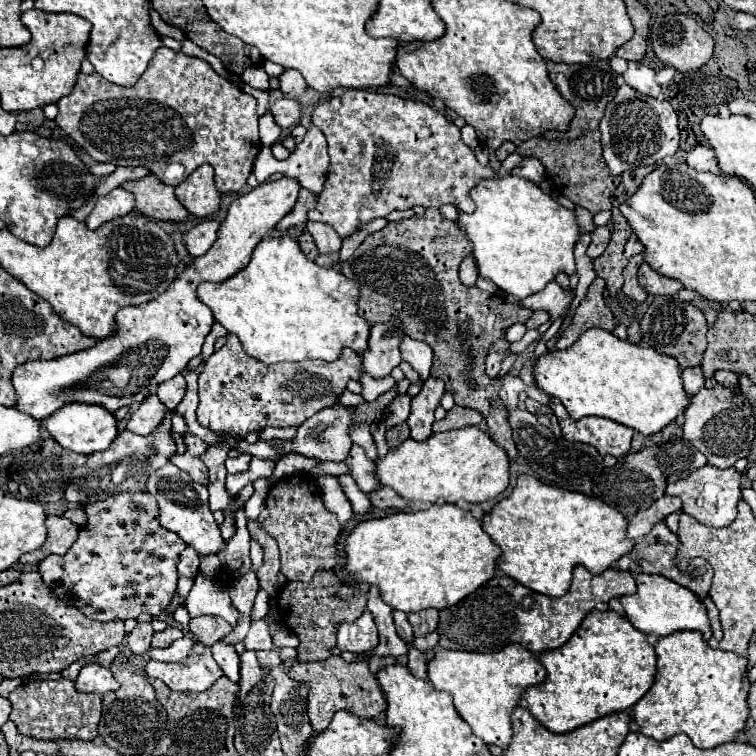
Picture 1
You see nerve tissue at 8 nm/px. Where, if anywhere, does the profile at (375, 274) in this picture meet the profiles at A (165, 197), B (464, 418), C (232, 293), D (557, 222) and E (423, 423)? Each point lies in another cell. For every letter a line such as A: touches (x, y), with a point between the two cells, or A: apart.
A: apart
B: touches (471, 409)
C: touches (359, 295)
D: touches (466, 236)
E: touches (441, 379)

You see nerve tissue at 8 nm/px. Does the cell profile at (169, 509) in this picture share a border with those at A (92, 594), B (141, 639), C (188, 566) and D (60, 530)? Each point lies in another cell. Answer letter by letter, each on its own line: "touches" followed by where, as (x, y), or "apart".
A: touches (158, 519)
B: apart
C: touches (194, 549)
D: apart

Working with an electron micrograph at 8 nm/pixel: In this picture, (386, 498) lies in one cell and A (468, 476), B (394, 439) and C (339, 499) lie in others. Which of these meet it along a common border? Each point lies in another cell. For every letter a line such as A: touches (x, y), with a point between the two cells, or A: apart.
A: touches (396, 492)
B: apart
C: apart

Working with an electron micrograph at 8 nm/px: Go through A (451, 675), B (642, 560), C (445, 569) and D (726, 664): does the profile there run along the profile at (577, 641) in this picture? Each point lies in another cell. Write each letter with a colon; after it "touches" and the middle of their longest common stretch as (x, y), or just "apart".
A: touches (538, 683)
B: apart
C: apart
D: touches (654, 677)

